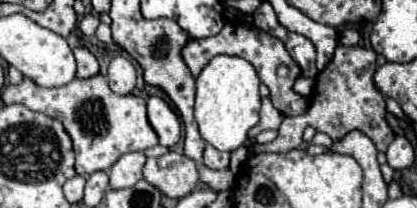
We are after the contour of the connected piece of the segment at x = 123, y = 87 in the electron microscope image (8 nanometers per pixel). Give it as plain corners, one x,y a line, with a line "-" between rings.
118,55
118,57
114,57
112,61
110,61
110,65
108,65
108,85
110,85
110,89
114,91
114,93
118,93
118,95
128,95
128,93
132,93
132,89
136,87
136,69
134,69
134,65
126,59
126,57
122,57
122,55

